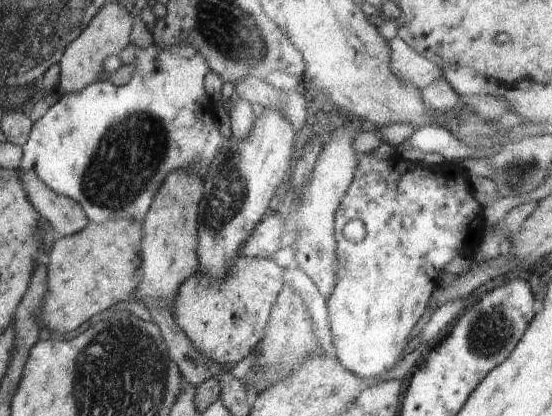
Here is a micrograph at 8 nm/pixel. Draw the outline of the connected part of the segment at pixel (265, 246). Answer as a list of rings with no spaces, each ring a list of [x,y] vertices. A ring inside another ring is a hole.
[[[279,213],[261,218],[244,241],[239,255],[268,258],[274,251],[281,248],[279,237],[284,227],[284,217]]]

